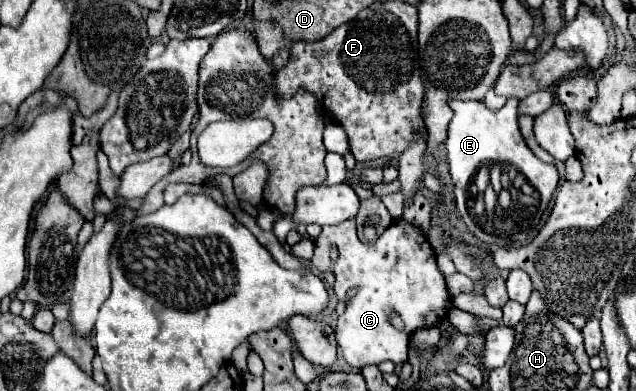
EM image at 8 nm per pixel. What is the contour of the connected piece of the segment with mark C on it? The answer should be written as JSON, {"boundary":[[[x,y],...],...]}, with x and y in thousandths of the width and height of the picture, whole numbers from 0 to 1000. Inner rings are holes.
{"boundary":[[[557,558],[541,563],[528,578],[509,578],[503,604],[494,619],[497,619],[497,634],[494,634],[494,655],[487,665],[491,680],[503,701],[513,701],[513,696],[525,701],[525,747],[528,747],[531,767],[544,777],[541,803],[531,813],[528,870],[538,890],[541,921],[550,936],[569,941],[575,931],[597,931],[604,921],[616,921],[619,931],[638,926],[638,895],[642,895],[642,870],[645,870],[648,849],[654,849],[657,839],[686,834],[704,808],[711,767],[708,767],[708,752],[701,737],[701,716],[686,680],[686,645],[679,639],[676,619],[670,619],[670,604],[664,598],[664,588],[657,578],[638,568],[635,558],[619,558],[616,573],[601,598],[601,609],[594,609],[588,624],[572,624],[563,614]],[[553,731],[563,737],[563,752],[557,762],[544,762],[544,747]],[[616,798],[623,798],[635,818],[638,839],[632,849],[613,829]]]}

